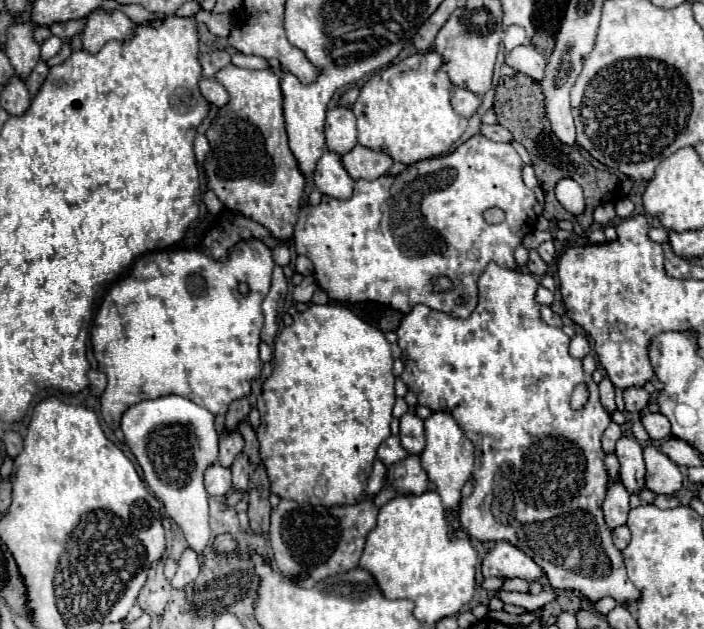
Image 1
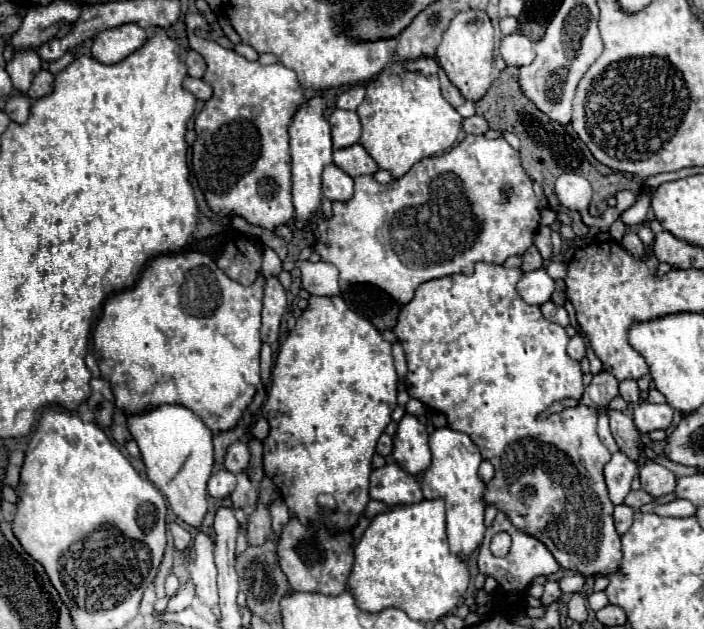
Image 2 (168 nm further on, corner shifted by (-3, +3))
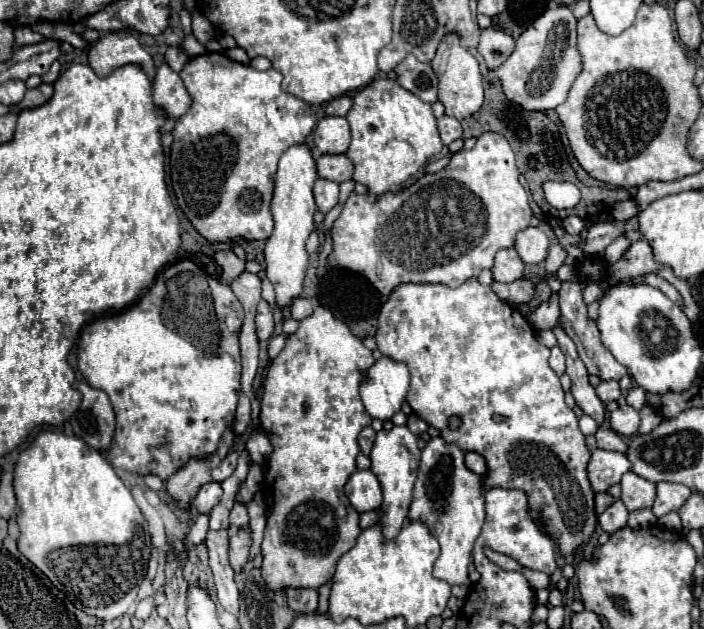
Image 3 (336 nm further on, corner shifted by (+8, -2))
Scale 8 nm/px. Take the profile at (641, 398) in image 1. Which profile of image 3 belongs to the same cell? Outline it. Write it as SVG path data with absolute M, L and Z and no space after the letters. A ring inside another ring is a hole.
M607 380L607 382L601 382L597 388L595 388L597 396L607 404L611 400L619 400L621 396L621 388L619 388L619 382L615 380Z

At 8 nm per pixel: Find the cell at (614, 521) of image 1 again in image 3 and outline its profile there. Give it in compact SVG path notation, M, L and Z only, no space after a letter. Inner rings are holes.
M595 450L589 462L589 480L595 492L607 492L613 484L621 482L621 476L631 470L629 458L619 452Z

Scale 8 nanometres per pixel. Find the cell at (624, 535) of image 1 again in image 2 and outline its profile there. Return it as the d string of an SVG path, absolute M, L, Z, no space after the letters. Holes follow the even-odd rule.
M624 503L622 505L616 505L616 509L614 509L614 523L616 523L618 535L624 535L630 529L632 517L634 517L634 509L632 507L628 507Z

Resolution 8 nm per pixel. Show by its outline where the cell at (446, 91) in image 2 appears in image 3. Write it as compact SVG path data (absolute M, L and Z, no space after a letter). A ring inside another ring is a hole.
M409 54L397 68L397 80L403 88L417 94L421 100L435 104L439 100L439 82L429 64L419 62L413 54Z

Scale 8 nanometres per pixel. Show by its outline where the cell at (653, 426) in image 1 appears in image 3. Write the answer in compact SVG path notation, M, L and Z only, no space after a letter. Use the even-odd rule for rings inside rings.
M621 404L615 412L609 414L609 422L611 422L611 428L617 434L621 434L621 436L633 436L639 430L641 416L639 416L639 410L635 410L635 408L627 406L627 404Z

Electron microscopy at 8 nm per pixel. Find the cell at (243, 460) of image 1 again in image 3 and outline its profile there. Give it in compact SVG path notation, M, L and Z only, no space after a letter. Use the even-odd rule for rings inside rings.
M235 502L233 510L231 510L231 524L237 528L245 528L249 524L249 514L247 514L247 506L243 502Z

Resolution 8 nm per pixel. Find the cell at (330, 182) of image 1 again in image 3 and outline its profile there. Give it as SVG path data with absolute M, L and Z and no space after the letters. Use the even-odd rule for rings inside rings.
M319 178L313 186L313 194L315 194L315 204L317 208L327 214L331 208L337 206L339 202L339 184L337 182L329 182L325 178Z

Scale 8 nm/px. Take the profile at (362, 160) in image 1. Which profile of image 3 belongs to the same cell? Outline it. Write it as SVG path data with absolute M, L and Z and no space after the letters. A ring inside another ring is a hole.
M325 154L317 158L317 174L321 178L341 184L353 176L353 162L347 158L347 154L337 154L337 156Z

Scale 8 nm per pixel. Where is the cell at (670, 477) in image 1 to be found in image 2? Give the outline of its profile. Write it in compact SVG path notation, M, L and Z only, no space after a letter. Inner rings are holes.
M648 461L640 469L640 483L642 483L642 491L650 493L652 497L660 497L660 495L666 495L666 493L674 491L676 477L666 467Z

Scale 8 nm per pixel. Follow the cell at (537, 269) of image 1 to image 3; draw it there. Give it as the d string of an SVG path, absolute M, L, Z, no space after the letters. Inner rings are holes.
M513 248L499 250L493 264L493 278L497 282L513 282L523 276L523 268L525 264L521 262L519 254Z

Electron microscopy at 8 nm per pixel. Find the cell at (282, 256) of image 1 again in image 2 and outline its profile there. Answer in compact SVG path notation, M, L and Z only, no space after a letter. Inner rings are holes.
M266 249L264 255L262 255L262 267L260 267L260 273L264 279L270 279L274 275L278 275L282 271L282 261L280 257L272 251L272 249Z

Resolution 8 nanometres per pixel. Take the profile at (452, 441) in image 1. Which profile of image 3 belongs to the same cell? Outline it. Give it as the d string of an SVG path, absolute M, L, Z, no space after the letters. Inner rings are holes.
M441 436L431 438L421 450L421 466L413 488L413 502L409 508L409 520L421 520L429 526L431 534L441 544L441 554L435 562L433 576L453 584L469 586L469 562L473 544L481 532L485 520L485 502L481 496L479 476L467 470L465 454L455 444L445 442Z

